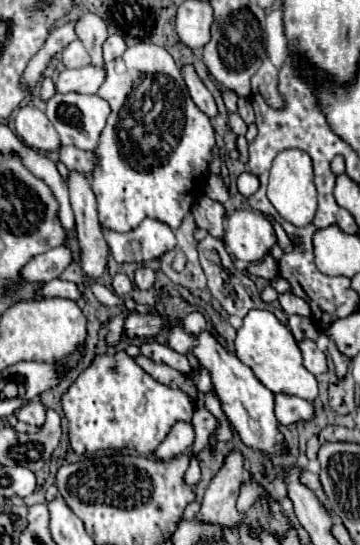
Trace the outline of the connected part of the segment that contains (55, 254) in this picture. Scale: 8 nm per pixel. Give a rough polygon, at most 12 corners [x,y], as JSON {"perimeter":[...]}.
{"perimeter":[[68,245],[34,257],[22,271],[26,283],[48,283],[70,265]]}

